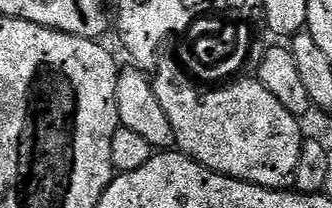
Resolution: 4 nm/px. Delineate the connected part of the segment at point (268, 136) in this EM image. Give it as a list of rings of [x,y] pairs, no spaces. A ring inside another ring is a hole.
[[[163,55],[156,60],[153,84],[157,103],[161,103],[161,111],[169,115],[175,145],[188,157],[201,162],[204,167],[212,169],[214,173],[220,173],[238,181],[248,181],[266,189],[286,190],[294,182],[297,158],[301,156],[301,147],[305,140],[305,134],[299,130],[300,118],[285,111],[285,107],[281,107],[281,103],[277,103],[277,99],[273,99],[273,95],[265,91],[265,87],[259,80],[244,79],[235,85],[203,88],[192,80],[187,70],[174,56]]]

